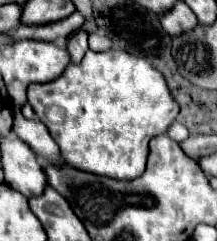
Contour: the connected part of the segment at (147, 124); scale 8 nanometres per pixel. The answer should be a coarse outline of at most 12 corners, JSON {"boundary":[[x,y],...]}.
{"boundary":[[87,51],[27,101],[67,165],[145,171],[179,113],[161,71]]}

